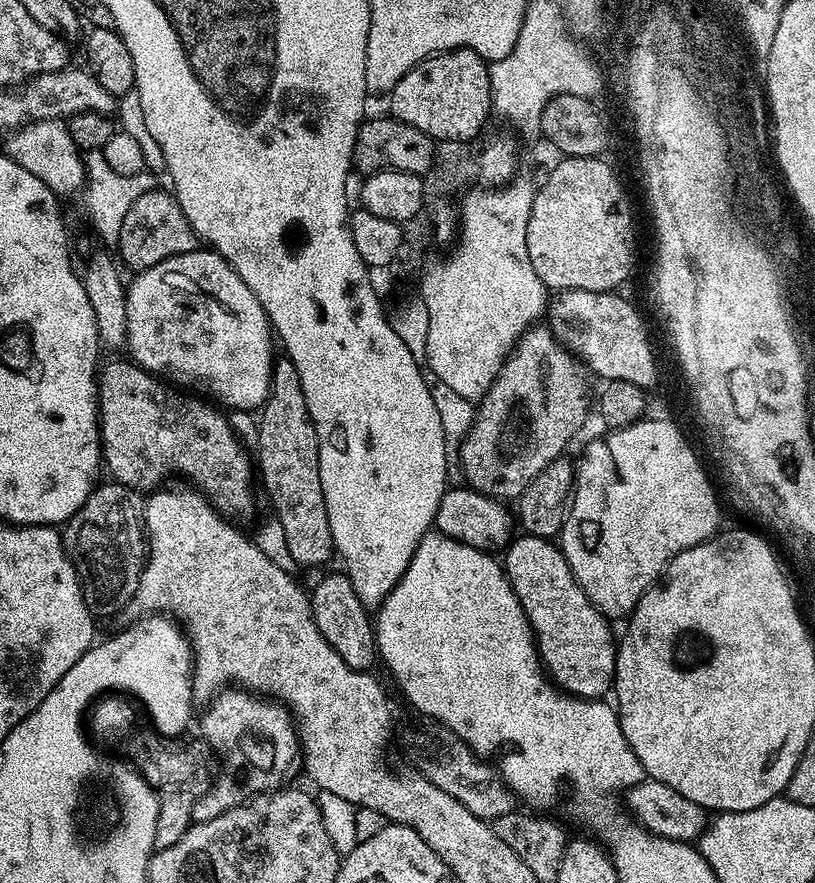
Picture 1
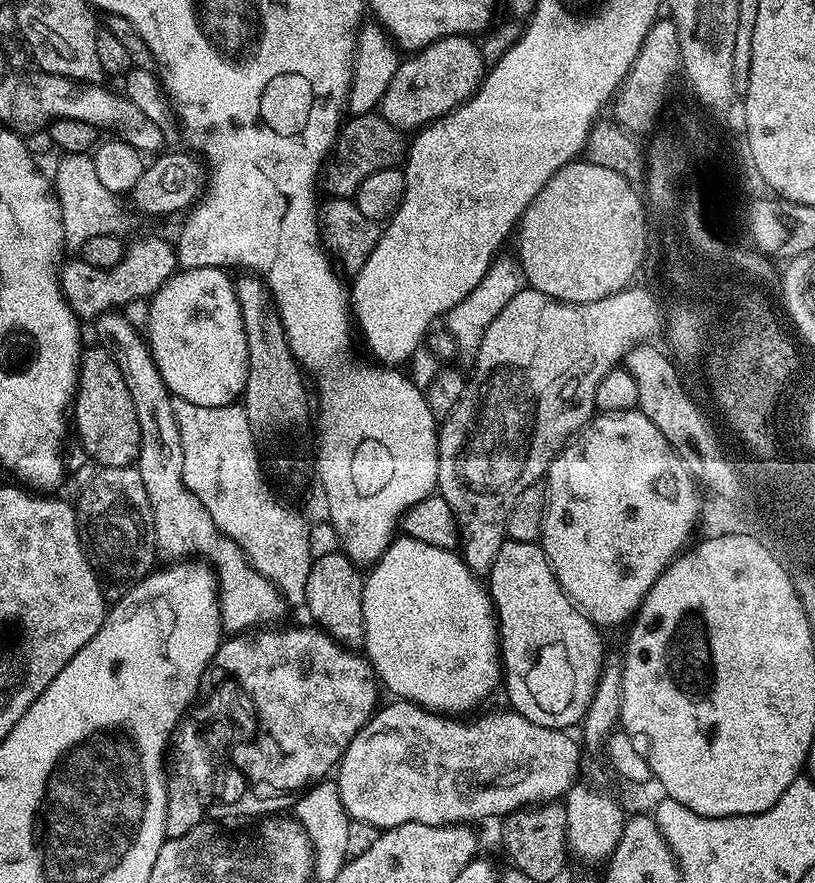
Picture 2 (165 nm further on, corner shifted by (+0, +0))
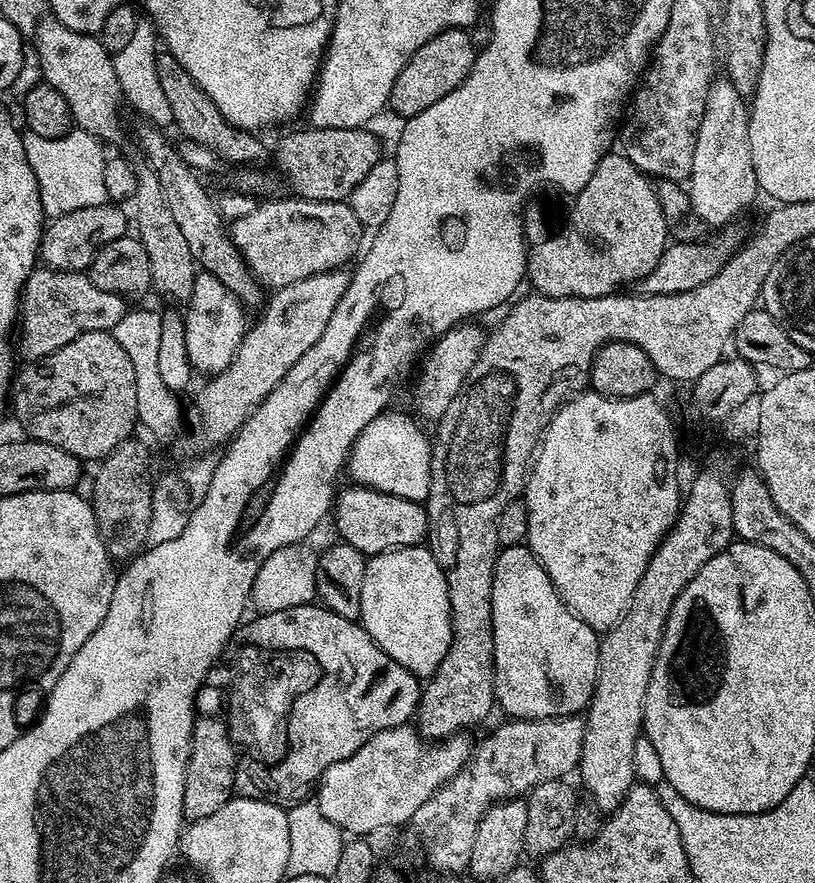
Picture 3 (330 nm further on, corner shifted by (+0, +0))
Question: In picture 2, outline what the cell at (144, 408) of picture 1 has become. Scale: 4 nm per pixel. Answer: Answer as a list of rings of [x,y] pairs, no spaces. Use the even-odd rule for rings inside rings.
[[[103,346],[85,347],[80,354],[80,366],[74,395],[74,416],[80,444],[105,468],[129,466],[140,454],[138,414],[130,402],[124,375],[108,349]]]

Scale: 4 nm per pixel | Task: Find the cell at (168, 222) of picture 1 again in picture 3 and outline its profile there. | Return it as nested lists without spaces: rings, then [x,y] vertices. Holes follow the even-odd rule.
[[[37,267],[26,278],[20,293],[18,336],[20,332],[21,361],[39,362],[82,334],[112,332],[129,311],[130,304],[125,297],[110,290],[98,290],[98,286],[92,284],[91,275]]]

